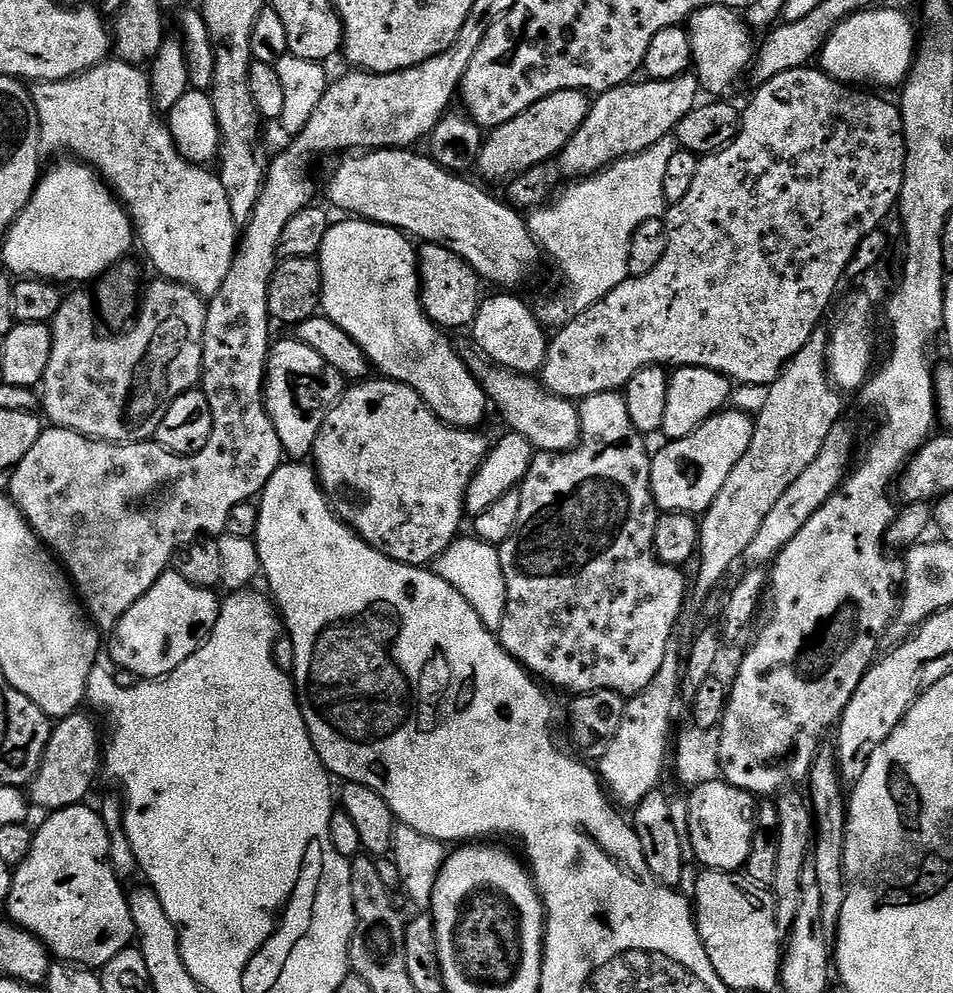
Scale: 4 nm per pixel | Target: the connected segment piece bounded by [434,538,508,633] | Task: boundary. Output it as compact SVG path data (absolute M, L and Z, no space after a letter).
M457 538L439 558L434 561L434 571L442 577L482 618L482 622L494 633L499 633L502 626L502 618L506 614L506 578L502 574L502 562L500 550L495 544L487 544L475 538Z

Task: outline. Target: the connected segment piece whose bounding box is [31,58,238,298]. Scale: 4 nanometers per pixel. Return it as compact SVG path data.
M109 58L103 64L94 66L89 72L83 72L81 76L71 76L69 80L49 80L40 82L31 89L32 101L38 114L40 123L40 147L45 153L68 152L69 157L83 162L89 168L95 170L100 179L108 185L109 189L118 197L121 204L128 209L132 218L135 235L138 237L138 244L144 247L146 255L152 259L152 264L157 268L159 275L166 280L173 280L179 284L185 284L195 290L200 296L210 298L218 294L222 282L226 282L226 274L230 274L230 266L236 257L238 247L238 226L230 214L230 198L226 198L226 189L223 188L219 175L215 171L207 172L207 167L199 164L192 164L184 160L176 149L172 140L171 130L162 119L161 113L157 112L156 104L152 100L152 82L149 73L143 67L135 64L128 64L124 60Z

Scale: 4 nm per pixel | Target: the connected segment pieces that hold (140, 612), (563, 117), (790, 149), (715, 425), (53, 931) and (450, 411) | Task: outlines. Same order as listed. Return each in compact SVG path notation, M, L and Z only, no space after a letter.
M174 570L163 572L158 582L122 614L107 637L106 656L108 652L118 667L133 672L136 678L159 680L161 676L169 676L214 630L222 603L221 597L216 595L211 588L199 588L186 582L186 578Z
M577 88L558 90L558 94L542 98L542 102L534 102L534 106L530 106L530 110L522 110L518 118L510 118L510 122L487 133L480 145L480 155L476 157L475 171L480 171L488 180L508 182L532 168L547 165L551 161L548 159L559 157L570 138L578 134L592 106L589 93L579 92Z
M805 66L786 70L774 78L763 81L760 89L752 96L752 101L740 112L740 123L731 144L719 148L717 152L707 153L700 160L698 174L694 174L694 183L682 202L671 205L663 217L666 230L666 250L662 250L662 262L650 270L650 274L629 276L610 294L606 294L597 304L576 313L563 325L557 336L548 342L544 367L538 376L548 391L564 400L579 402L588 396L603 392L619 392L643 368L669 366L677 368L705 368L728 377L737 385L770 385L780 377L785 366L793 360L810 342L810 338L821 327L820 319L824 311L832 304L836 296L836 287L840 279L845 279L848 263L858 250L858 242L866 234L877 231L888 215L893 215L902 194L902 174L906 166L906 146L904 145L904 127L900 109L895 103L883 100L883 95L873 94L868 90L842 84L826 75L819 67Z
M721 410L681 440L667 441L660 453L652 456L650 490L657 509L661 513L686 512L703 514L718 498L718 490L726 486L730 470L746 454L754 420L749 413Z
M81 802L69 808L60 808L57 812L45 815L46 818L41 822L40 829L38 827L35 829L32 837L32 849L26 854L26 858L21 864L15 865L6 911L8 911L7 919L11 923L27 932L28 935L36 937L57 961L82 964L86 968L99 970L104 967L106 962L110 962L110 958L114 958L114 954L118 954L118 950L129 947L134 933L132 930L132 915L130 914L130 906L128 905L128 896L126 895L126 891L124 892L125 885L122 883L120 877L117 876L116 871L113 870L112 863L108 857L110 854L110 838L106 834L106 826L102 822L99 811L95 807L87 808L88 806L87 803Z
M344 218L341 224L333 223L329 227L326 238L322 238L322 246L318 253L320 269L322 270L322 298L320 299L320 307L323 315L328 317L330 322L334 322L342 330L346 330L346 334L350 334L350 338L354 338L354 342L364 352L365 358L373 369L376 368L381 377L396 381L397 384L405 384L415 390L423 400L428 403L428 408L439 418L444 424L448 424L454 428L467 428L469 430L477 429L480 422L484 418L486 406L489 407L490 401L484 392L484 387L477 380L475 371L464 365L464 360L458 353L452 349L452 344L448 341L449 333L440 325L435 324L431 318L424 312L424 304L420 301L420 270L418 267L418 252L414 247L413 241L409 239L405 233L391 228L385 224L378 224L370 220L361 220L359 218Z

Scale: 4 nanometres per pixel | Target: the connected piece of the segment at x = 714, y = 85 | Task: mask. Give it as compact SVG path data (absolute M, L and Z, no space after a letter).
M706 6L705 8L697 8L695 12L692 13L691 16L688 17L686 21L686 27L688 30L688 37L690 38L690 42L692 43L692 68L694 69L694 75L697 80L700 81L701 89L705 93L713 92L713 97L720 98L723 92L728 92L731 90L732 87L736 84L736 79L739 78L740 75L743 74L744 71L749 71L750 65L753 63L754 60L754 44L752 48L752 40L748 35L750 35L749 29L746 27L745 21L742 19L741 13L739 11L730 9L730 8L723 8L722 6Z

